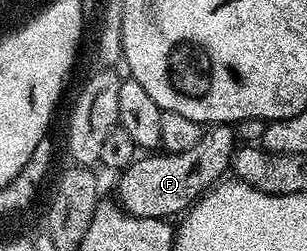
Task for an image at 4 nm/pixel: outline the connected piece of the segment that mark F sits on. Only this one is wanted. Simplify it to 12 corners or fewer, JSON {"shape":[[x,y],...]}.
{"shape":[[212,125],[189,151],[140,156],[119,177],[129,215],[174,218],[231,169]]}

